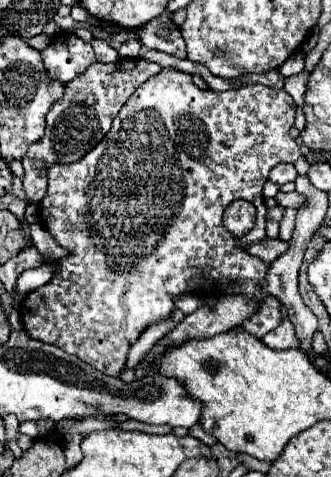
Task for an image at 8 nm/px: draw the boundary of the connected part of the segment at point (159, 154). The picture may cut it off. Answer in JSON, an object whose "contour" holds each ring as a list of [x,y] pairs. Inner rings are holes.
{"contour":[[[162,69],[158,75],[150,77],[146,83],[142,83],[136,89],[136,93],[126,101],[126,105],[120,109],[120,113],[116,115],[116,119],[112,123],[112,129],[106,133],[102,143],[98,143],[98,147],[94,147],[94,151],[84,155],[78,163],[54,165],[48,171],[48,193],[40,203],[40,223],[46,227],[46,231],[62,247],[70,249],[72,255],[58,261],[60,271],[54,275],[54,279],[48,285],[28,293],[26,299],[22,301],[20,315],[22,315],[22,323],[24,323],[24,329],[28,331],[28,335],[34,339],[44,339],[44,343],[52,343],[66,353],[74,353],[82,361],[94,365],[101,373],[108,376],[118,376],[122,367],[126,365],[130,345],[146,331],[146,327],[166,319],[174,311],[172,295],[182,295],[188,291],[202,293],[202,285],[206,285],[206,283],[212,285],[212,281],[216,281],[216,289],[224,291],[224,287],[226,287],[226,293],[244,293],[250,297],[258,297],[260,299],[258,311],[250,319],[246,319],[246,323],[242,323],[242,327],[260,339],[268,331],[272,331],[282,321],[282,303],[278,303],[278,299],[260,291],[260,283],[268,271],[268,265],[262,263],[260,259],[254,259],[252,255],[248,255],[244,251],[244,247],[238,247],[238,245],[250,245],[250,243],[262,241],[266,237],[264,223],[266,223],[266,211],[268,209],[266,209],[264,199],[262,199],[262,185],[266,183],[270,169],[276,167],[278,163],[294,163],[296,159],[302,157],[300,145],[290,135],[290,129],[294,127],[294,117],[296,117],[296,103],[292,101],[292,97],[284,89],[264,87],[264,85],[246,85],[246,87],[230,89],[224,93],[202,91],[192,83],[192,75],[176,71],[176,69]],[[236,199],[246,199],[258,211],[258,225],[254,225],[252,231],[248,231],[244,235],[244,239],[240,239],[240,241],[230,231],[226,231],[226,227],[222,225],[224,209]]]}

